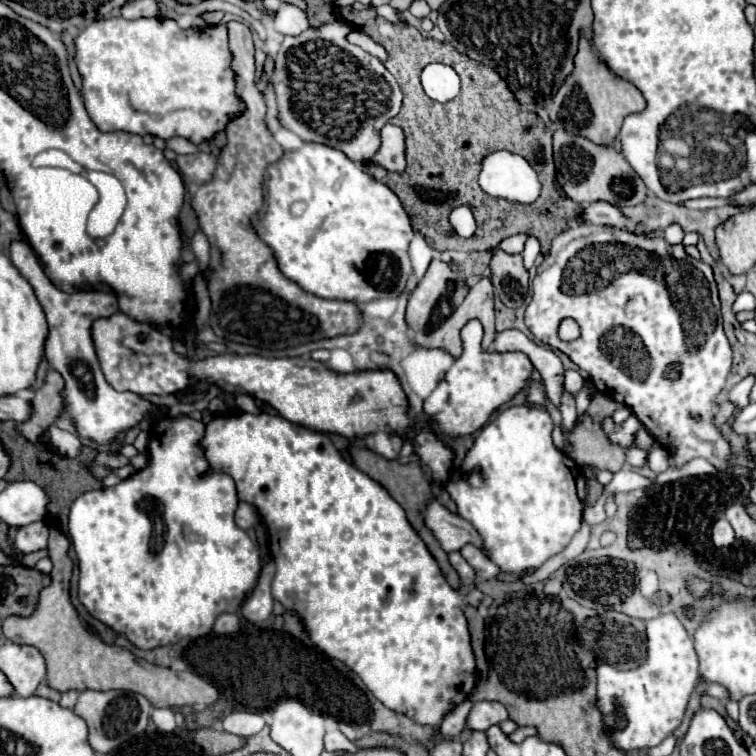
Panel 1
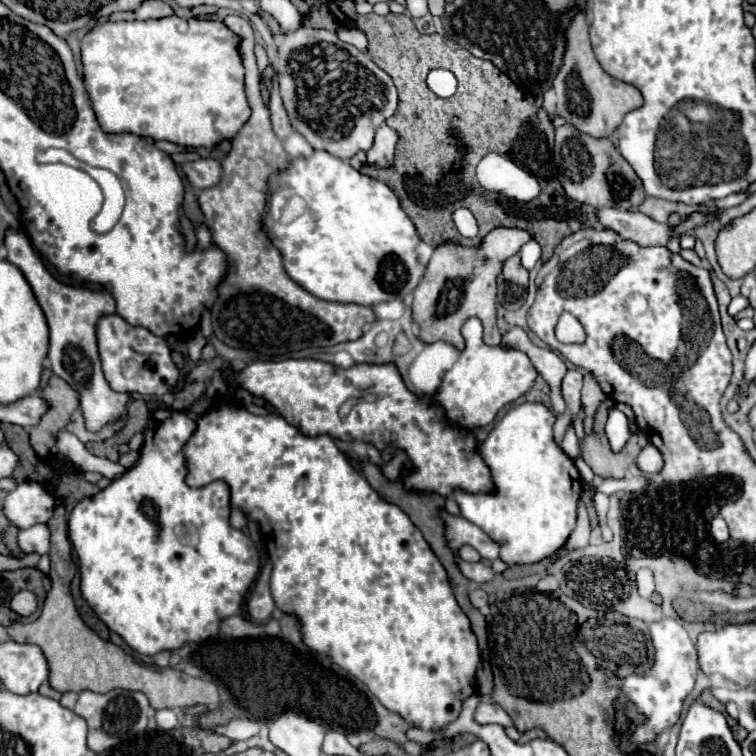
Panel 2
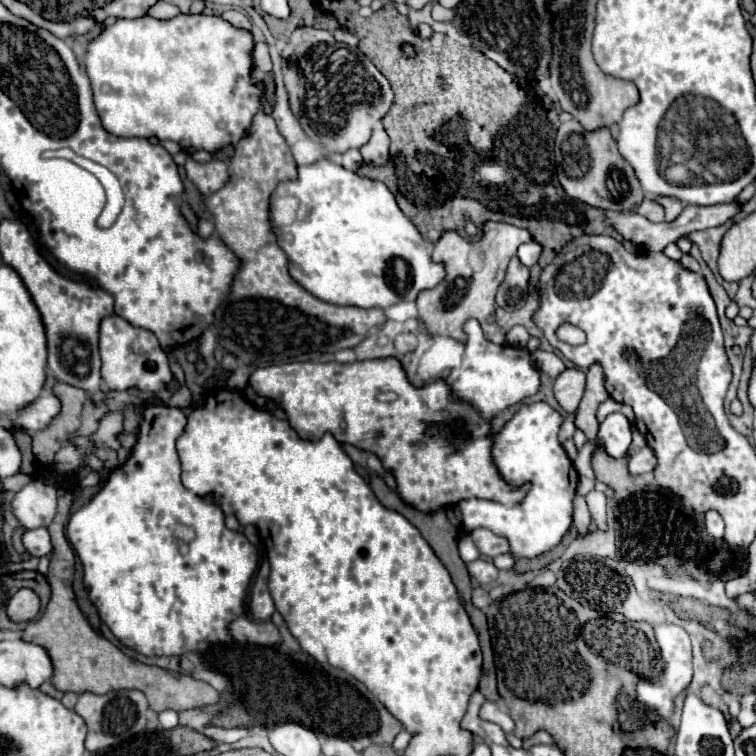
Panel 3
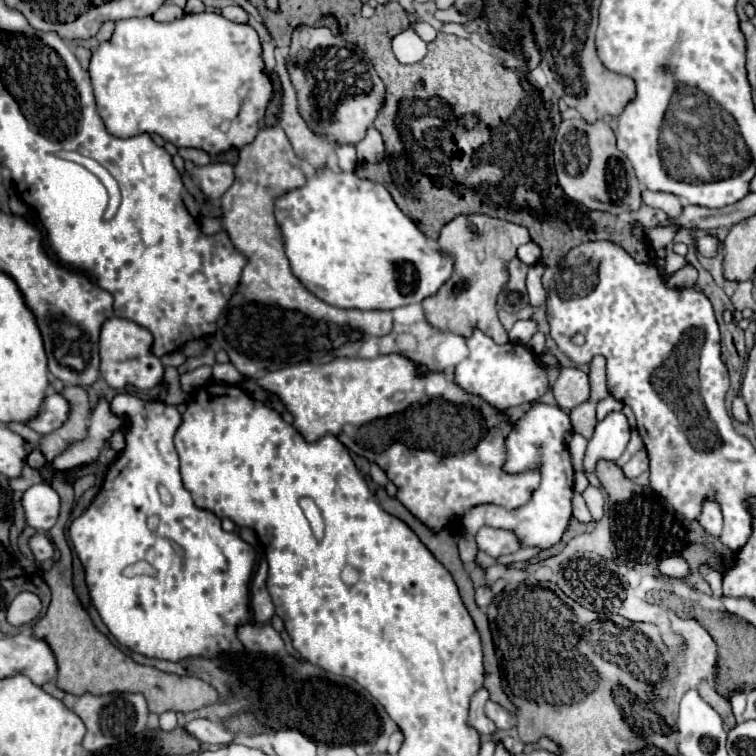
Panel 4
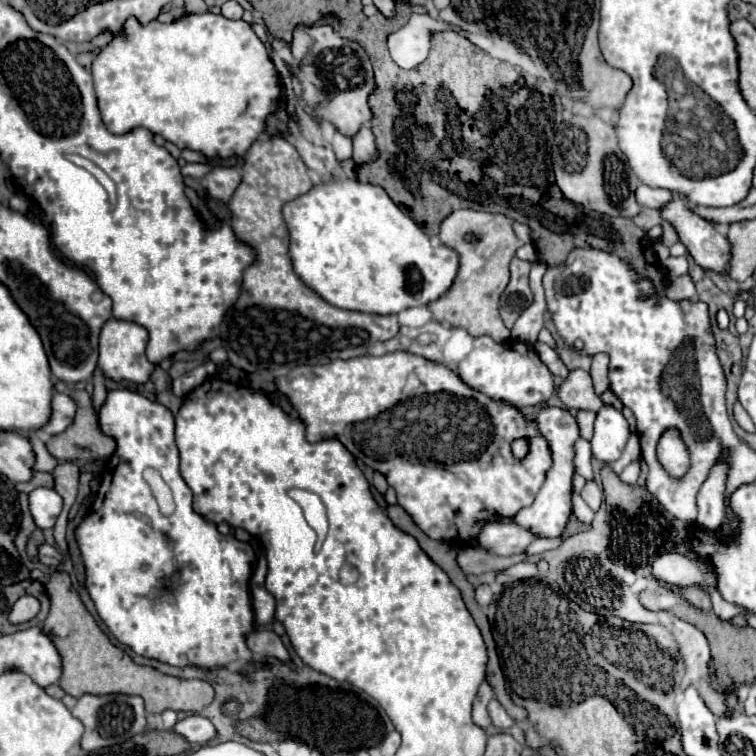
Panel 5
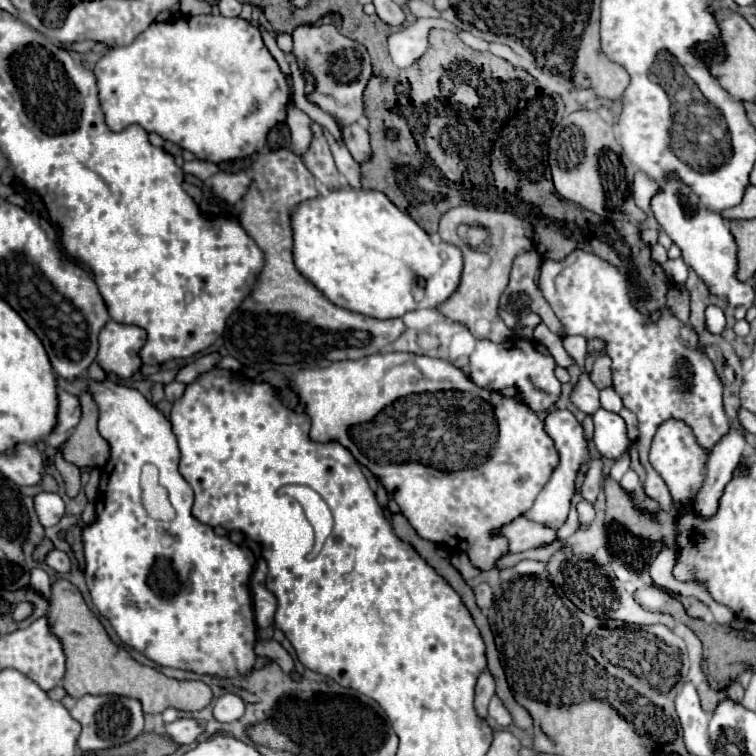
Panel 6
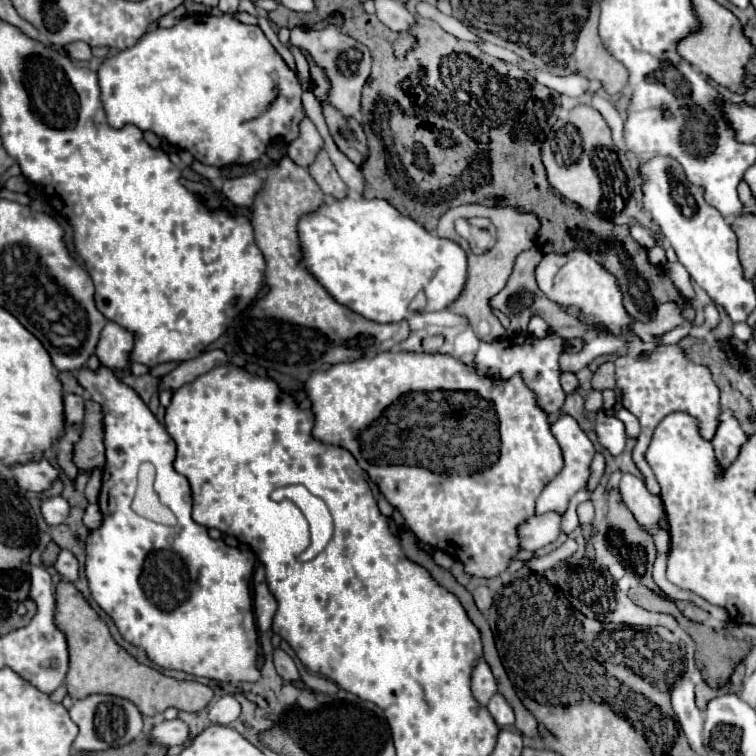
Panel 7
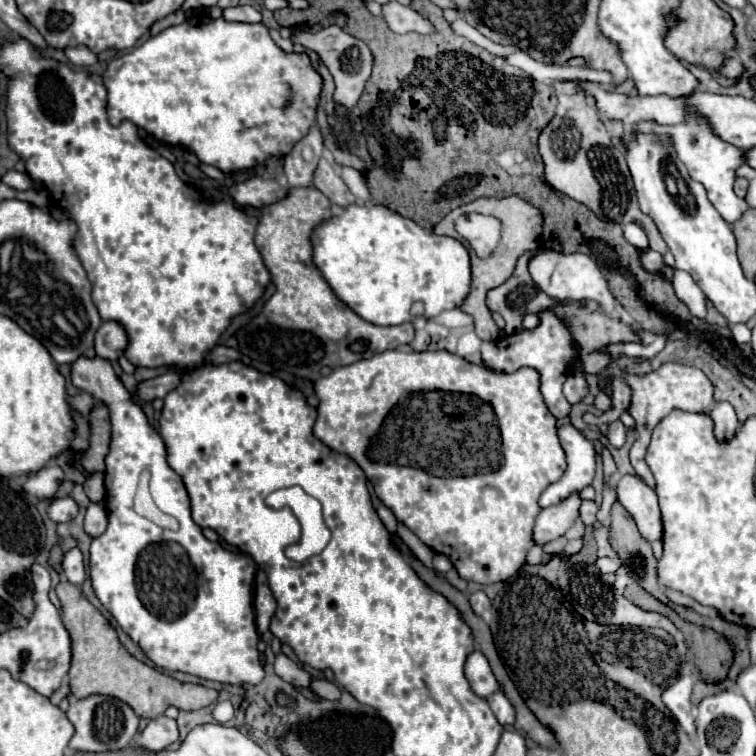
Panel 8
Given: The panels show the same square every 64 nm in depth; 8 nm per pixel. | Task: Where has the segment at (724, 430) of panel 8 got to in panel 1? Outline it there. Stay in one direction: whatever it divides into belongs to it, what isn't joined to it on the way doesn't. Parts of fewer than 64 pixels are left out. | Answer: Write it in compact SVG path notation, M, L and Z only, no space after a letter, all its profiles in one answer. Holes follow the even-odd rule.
M726 518L716 520L712 526L712 544L716 548L726 548L726 546L732 546L734 540L736 540L736 536L734 536L730 522Z

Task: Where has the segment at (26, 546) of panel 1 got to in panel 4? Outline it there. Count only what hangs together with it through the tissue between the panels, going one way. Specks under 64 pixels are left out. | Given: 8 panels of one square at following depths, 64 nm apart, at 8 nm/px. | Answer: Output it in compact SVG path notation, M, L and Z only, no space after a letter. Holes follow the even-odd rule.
M36 532L34 536L30 536L28 546L38 562L48 562L54 556L54 546L44 532Z

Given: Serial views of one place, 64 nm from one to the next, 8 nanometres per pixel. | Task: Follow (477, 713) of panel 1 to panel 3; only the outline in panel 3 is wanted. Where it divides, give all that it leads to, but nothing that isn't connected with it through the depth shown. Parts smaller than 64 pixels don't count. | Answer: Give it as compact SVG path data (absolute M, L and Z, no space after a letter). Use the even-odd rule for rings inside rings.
M486 700L486 702L482 704L482 708L480 708L480 718L498 724L504 732L512 732L512 730L514 730L514 722L512 722L508 710L506 710L502 704L498 704L498 702Z

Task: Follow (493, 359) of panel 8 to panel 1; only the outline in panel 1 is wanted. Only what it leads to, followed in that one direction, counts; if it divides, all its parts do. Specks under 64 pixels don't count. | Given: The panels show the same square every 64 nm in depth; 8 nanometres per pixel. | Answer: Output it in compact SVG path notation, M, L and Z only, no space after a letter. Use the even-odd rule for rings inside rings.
M476 320L468 322L462 328L462 356L454 360L452 368L446 372L444 380L436 386L436 390L424 400L424 414L432 420L442 434L452 438L468 436L480 430L490 414L510 398L514 398L530 380L532 364L520 352L484 352L480 348L482 328Z

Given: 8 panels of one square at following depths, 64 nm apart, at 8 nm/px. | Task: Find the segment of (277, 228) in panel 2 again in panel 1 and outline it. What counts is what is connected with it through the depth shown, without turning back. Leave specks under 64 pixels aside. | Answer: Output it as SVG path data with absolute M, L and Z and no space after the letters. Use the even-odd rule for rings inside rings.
M304 142L298 150L284 152L284 156L270 164L264 174L266 208L260 218L252 220L256 234L264 240L276 256L280 272L296 282L302 290L330 300L376 300L396 298L412 274L408 244L414 236L410 218L404 212L398 196L382 182L366 174L358 164L348 160L344 152L328 148L324 144ZM306 202L306 208L298 208L298 216L292 214L292 204Z

